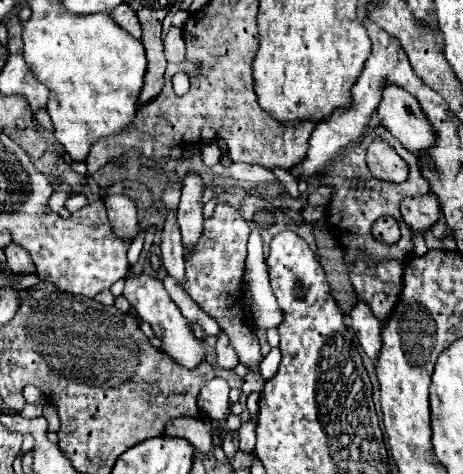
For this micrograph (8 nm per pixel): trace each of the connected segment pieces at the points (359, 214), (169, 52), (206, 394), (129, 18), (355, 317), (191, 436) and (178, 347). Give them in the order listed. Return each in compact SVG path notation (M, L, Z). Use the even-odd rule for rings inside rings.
M381 124L369 128L369 132L361 138L361 142L357 146L353 146L341 158L337 158L333 164L329 164L323 170L323 178L325 180L321 180L321 184L333 188L331 200L327 204L327 222L329 222L329 228L331 228L333 236L337 238L339 246L345 252L343 258L345 258L345 264L347 266L351 266L351 262L359 254L365 256L365 258L369 258L369 260L373 258L373 260L399 260L399 262L405 262L413 254L411 230L407 228L407 224L403 224L403 218L401 218L401 212L399 212L399 204L401 204L403 198L425 196L429 192L429 188L427 188L427 182L423 180L423 176L419 176L417 158L411 152L407 152L407 148L395 136L391 136ZM375 136L381 136L387 144L391 144L395 148L395 152L409 164L409 176L407 176L405 182L393 184L393 182L383 182L383 180L371 176L371 172L369 172L369 168L365 164L365 152L367 152L369 142ZM381 216L393 216L399 222L399 228L401 228L399 242L385 244L385 242L379 242L379 240L373 238L371 226Z
M171 26L165 36L165 60L167 62L183 62L185 60L185 42L181 36L181 28Z
M213 378L199 390L197 406L207 418L223 420L229 412L229 384L221 378Z
M119 4L115 10L111 10L111 16L113 16L115 22L117 22L121 28L125 28L131 36L141 38L139 18L137 18L137 14L135 14L127 4Z
M357 302L357 306L349 316L351 316L351 326L365 354L375 362L381 350L381 324L375 320L371 308L367 308L367 304L361 304L361 302Z
M181 416L165 424L165 436L177 436L189 440L197 452L207 454L213 446L211 438L211 424L205 416Z
M141 274L141 276L127 276L125 280L125 290L123 290L123 296L127 296L129 304L133 306L133 310L137 312L137 316L151 324L155 336L161 340L161 350L169 356L173 356L173 360L177 364L181 364L183 368L197 368L203 360L207 360L207 350L203 346L203 340L199 340L193 330L189 328L187 320L183 318L183 314L179 312L177 304L169 298L167 290L163 288L163 284L153 278L153 276L147 276L147 274Z

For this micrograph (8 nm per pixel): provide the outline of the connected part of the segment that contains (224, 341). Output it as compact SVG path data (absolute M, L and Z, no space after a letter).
M225 332L219 334L215 352L217 352L217 362L219 362L221 368L229 368L229 370L233 370L233 368L239 364L239 356L237 356L237 352L231 348L229 338L225 336Z

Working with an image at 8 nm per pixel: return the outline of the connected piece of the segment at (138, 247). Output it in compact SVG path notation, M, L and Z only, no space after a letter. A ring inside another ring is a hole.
M141 232L129 246L129 250L127 252L127 259L130 265L134 265L138 262L143 251L143 246L144 234L143 232Z

